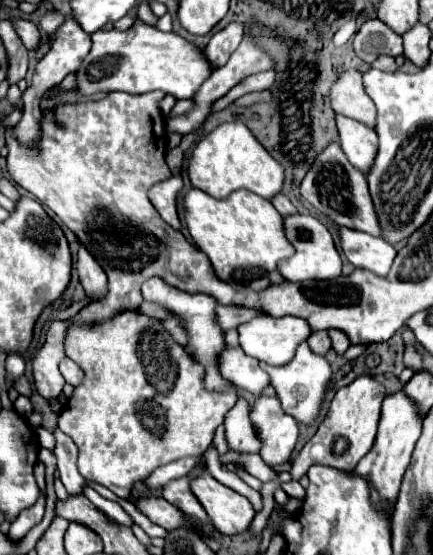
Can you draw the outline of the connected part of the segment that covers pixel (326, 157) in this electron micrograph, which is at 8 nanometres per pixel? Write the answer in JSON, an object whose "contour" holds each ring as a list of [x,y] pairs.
{"contour":[[[330,142],[318,158],[312,162],[308,174],[302,180],[300,194],[306,202],[310,202],[318,212],[326,214],[340,226],[348,226],[352,230],[362,230],[368,234],[378,234],[376,212],[372,212],[372,198],[368,194],[368,184],[364,174],[350,164],[350,160],[342,154],[338,142]]]}

